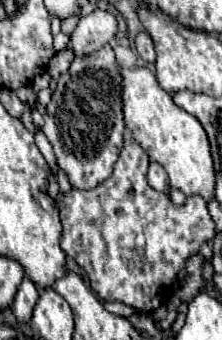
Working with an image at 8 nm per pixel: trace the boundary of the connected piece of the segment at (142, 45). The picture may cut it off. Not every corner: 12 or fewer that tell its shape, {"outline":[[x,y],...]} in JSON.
{"outline":[[146,32],[136,36],[134,46],[142,60],[154,62],[154,46]]}

